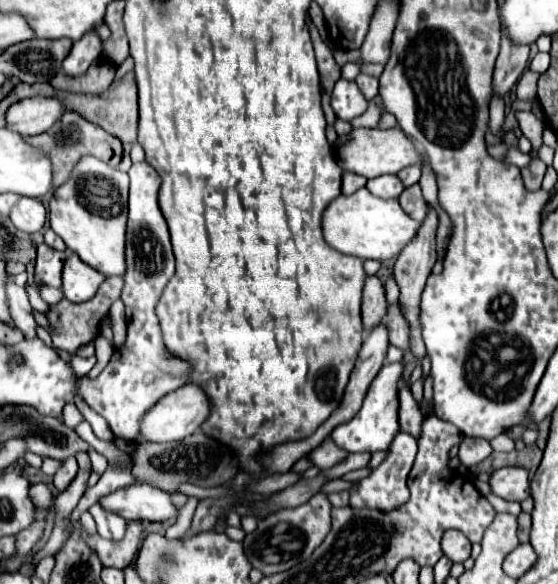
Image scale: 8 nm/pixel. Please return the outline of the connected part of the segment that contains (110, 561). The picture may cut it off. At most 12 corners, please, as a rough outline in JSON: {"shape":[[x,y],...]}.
{"shape":[[128,522],[122,542],[82,532],[104,566],[124,568],[136,558],[144,530]]}

